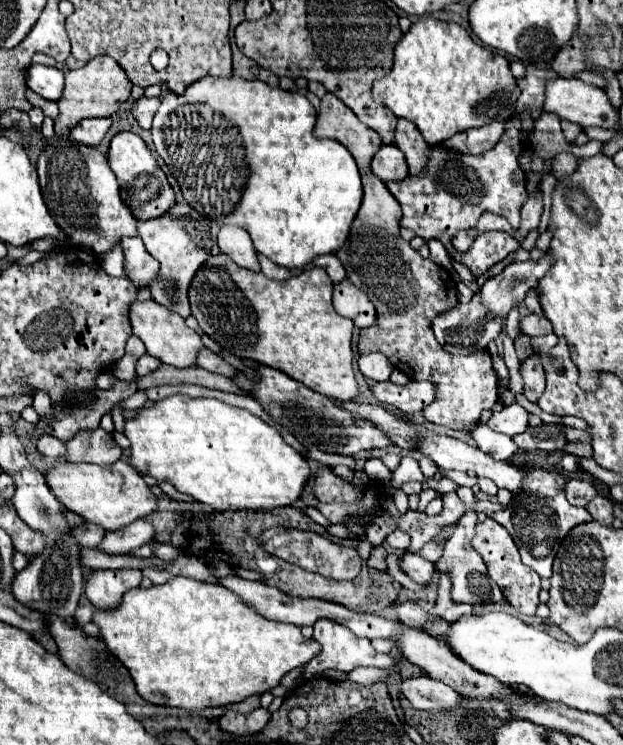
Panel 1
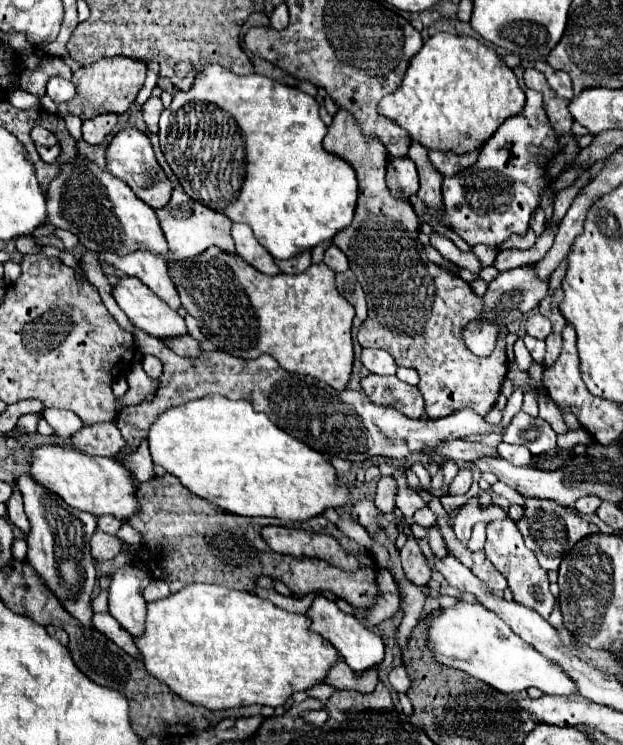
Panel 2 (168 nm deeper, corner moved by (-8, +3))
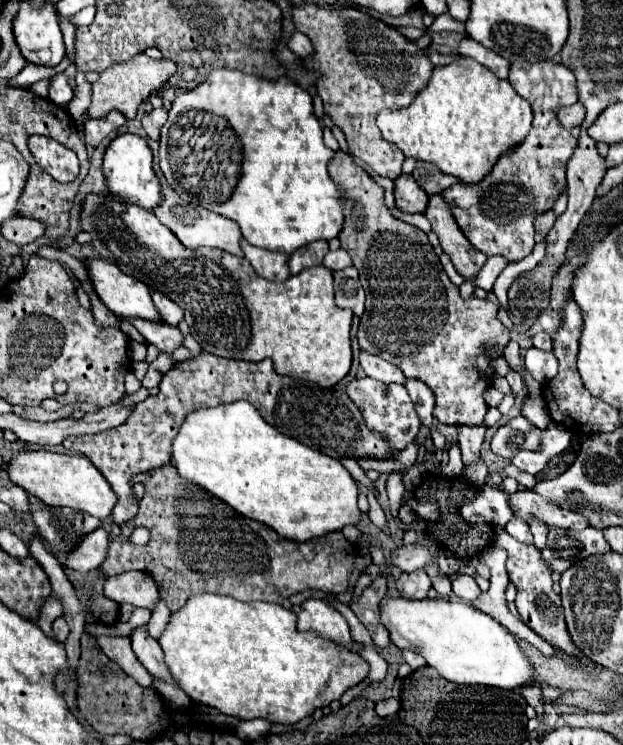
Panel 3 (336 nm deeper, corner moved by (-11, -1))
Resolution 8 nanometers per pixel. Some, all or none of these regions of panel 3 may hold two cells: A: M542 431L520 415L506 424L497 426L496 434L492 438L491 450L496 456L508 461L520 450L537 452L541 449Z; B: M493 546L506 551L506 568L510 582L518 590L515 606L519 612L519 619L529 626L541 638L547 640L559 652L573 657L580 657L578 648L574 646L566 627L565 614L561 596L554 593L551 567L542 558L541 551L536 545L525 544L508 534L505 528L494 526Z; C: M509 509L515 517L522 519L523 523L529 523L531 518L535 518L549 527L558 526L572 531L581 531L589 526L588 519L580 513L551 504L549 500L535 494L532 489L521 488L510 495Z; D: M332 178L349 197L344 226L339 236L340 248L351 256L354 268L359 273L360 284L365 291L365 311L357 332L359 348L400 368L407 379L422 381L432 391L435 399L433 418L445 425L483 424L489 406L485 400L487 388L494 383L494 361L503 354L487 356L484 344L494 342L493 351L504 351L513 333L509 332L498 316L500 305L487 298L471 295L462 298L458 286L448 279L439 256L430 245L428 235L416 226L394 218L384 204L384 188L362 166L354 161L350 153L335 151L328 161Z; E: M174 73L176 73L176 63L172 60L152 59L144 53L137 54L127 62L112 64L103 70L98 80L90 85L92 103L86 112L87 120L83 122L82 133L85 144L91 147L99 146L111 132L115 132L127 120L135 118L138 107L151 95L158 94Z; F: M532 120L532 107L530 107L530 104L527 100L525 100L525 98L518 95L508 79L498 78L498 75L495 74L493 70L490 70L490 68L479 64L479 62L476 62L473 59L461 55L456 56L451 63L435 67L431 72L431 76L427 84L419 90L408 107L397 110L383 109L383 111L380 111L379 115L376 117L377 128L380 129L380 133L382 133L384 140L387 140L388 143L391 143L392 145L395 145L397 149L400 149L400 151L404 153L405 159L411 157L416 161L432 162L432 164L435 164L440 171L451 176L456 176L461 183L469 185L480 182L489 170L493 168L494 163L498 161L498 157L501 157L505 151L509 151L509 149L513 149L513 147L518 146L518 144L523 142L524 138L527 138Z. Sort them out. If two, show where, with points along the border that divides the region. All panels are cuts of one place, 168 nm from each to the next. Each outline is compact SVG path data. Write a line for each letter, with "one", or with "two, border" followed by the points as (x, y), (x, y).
A: one
B: one
C: one
D: one
E: two, border (87, 118), (103, 117), (112, 109), (116, 109), (127, 119)
F: one

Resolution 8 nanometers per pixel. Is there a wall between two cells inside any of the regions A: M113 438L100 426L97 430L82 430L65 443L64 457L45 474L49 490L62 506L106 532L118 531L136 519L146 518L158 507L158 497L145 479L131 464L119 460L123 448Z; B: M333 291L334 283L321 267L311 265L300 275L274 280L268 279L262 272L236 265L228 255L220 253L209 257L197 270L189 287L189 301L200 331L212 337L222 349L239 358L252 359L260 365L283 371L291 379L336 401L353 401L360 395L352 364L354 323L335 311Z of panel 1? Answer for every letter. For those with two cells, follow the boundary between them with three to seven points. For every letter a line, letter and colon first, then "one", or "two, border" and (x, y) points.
A: two, border (61, 459), (71, 463), (86, 462), (95, 464), (110, 464), (118, 460)
B: one

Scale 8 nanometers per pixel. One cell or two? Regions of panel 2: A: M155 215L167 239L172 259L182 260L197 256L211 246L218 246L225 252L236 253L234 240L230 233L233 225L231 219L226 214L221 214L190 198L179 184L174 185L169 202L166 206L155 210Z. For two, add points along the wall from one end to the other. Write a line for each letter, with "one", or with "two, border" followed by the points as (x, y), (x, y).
A: one

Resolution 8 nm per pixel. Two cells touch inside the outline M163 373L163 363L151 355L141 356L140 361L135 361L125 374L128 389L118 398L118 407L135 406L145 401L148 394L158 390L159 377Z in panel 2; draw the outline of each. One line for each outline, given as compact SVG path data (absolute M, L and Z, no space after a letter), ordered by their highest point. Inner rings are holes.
M151 355L141 356L140 362L145 373L152 379L158 379L163 373L163 363L158 358Z
M135 361L129 366L125 377L128 382L128 389L117 400L119 408L141 404L148 394L156 393L158 386L160 386L160 380L150 378L148 373L143 370L140 361Z

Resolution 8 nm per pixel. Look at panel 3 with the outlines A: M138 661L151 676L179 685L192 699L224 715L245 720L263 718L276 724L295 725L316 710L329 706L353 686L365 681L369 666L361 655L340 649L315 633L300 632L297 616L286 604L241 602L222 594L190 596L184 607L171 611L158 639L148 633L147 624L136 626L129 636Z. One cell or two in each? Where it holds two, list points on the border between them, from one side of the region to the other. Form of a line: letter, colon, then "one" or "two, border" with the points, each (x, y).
A: two, border (157, 639), (162, 650), (163, 662), (171, 677), (177, 683)

